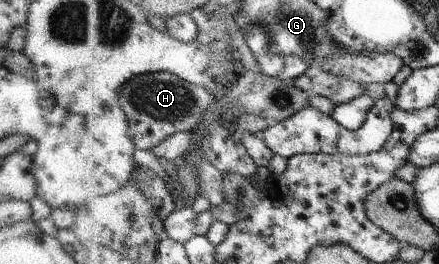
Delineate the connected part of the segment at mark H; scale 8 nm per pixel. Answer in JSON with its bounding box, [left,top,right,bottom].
[121,72,216,152]

